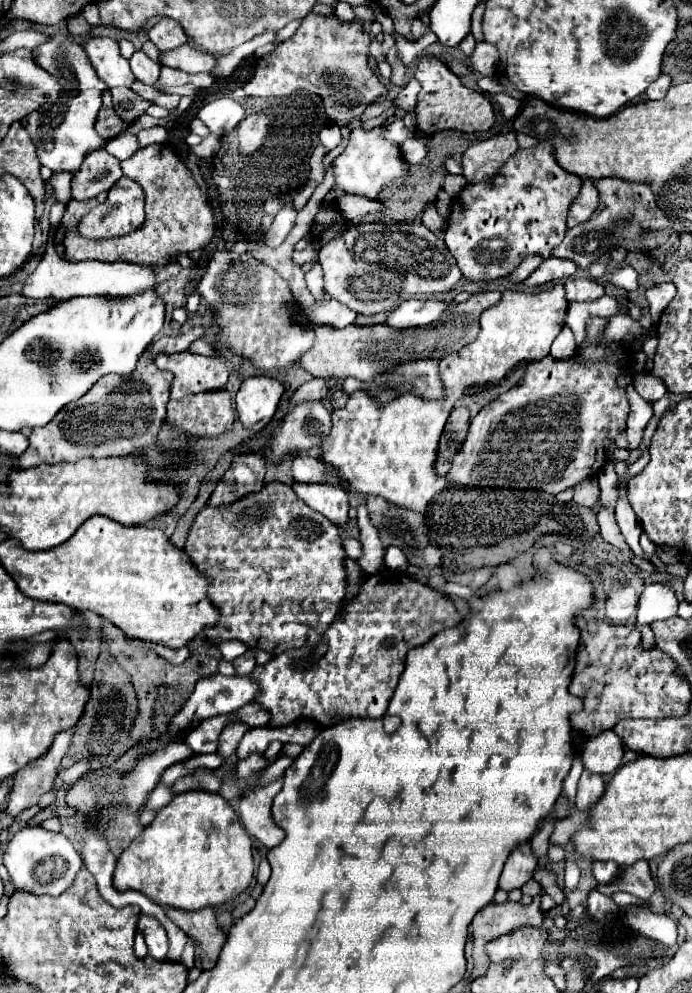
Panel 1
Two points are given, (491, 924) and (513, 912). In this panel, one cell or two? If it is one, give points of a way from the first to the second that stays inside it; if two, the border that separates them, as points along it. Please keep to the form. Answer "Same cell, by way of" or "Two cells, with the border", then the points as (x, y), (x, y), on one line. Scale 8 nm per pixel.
Same cell, by way of (502, 920)

